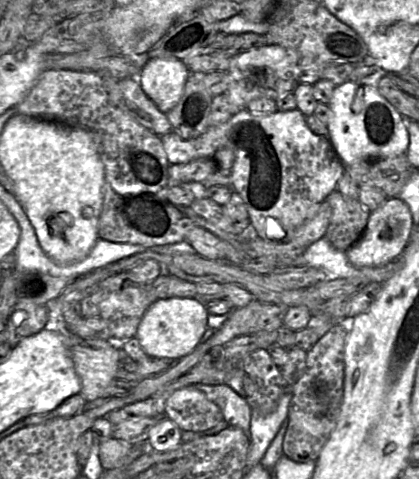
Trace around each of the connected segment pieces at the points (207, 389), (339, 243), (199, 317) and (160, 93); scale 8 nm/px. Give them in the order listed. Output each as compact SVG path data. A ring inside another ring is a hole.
M195 384L195 386L220 407L224 420L213 428L201 432L182 431L182 443L217 434L229 426L242 429L249 438L252 409L243 397L227 384L216 386Z
M337 189L333 190L324 201L330 204L332 210L325 237L338 250L347 251L363 234L371 212L358 199L349 198Z
M172 297L154 302L143 315L135 338L149 357L179 359L192 353L208 329L207 306L195 298Z
M150 59L138 75L138 81L156 107L164 114L182 97L190 71L177 59Z

